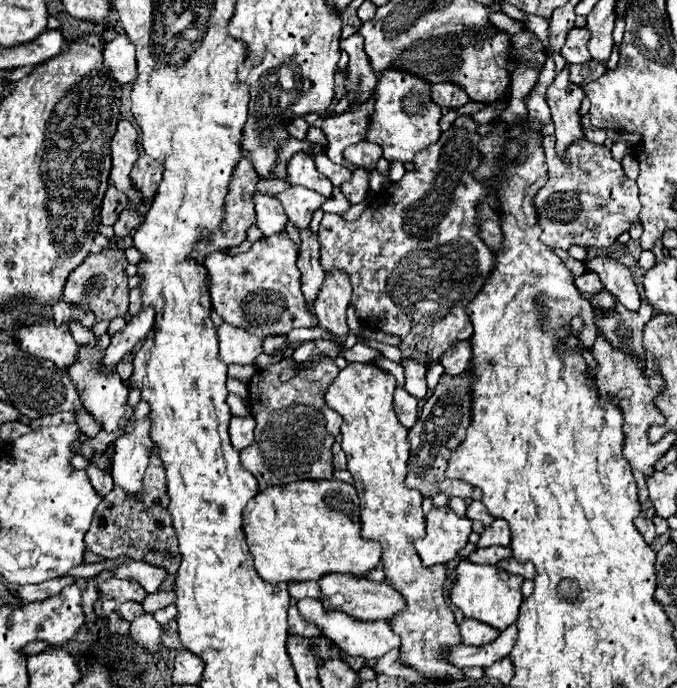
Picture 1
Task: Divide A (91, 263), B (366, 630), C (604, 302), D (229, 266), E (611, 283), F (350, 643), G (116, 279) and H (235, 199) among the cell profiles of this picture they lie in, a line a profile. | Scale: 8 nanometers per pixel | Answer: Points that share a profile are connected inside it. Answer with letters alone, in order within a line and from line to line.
A G
B F
C
D
E
H

